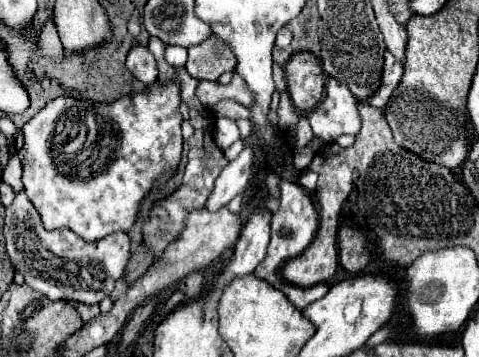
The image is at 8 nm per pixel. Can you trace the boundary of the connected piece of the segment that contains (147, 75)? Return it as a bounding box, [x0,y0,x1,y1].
[127,46,157,86]

